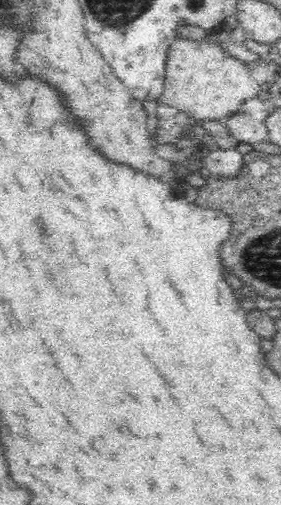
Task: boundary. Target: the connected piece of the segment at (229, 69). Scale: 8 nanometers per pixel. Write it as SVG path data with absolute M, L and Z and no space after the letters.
M230 27L213 31L205 42L181 38L172 44L166 66L164 90L157 99L190 114L199 121L227 120L241 112L245 100L258 97L261 85L247 65L221 51L221 42L230 39Z

